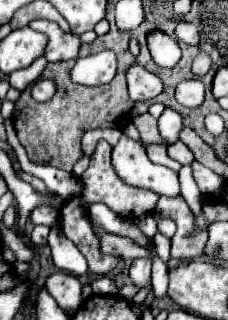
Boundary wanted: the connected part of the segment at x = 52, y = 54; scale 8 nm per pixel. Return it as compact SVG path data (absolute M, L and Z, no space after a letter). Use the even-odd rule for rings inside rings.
M31 21L29 23L31 29L41 31L49 37L49 45L45 49L45 57L49 61L69 61L69 59L77 59L79 47L81 47L81 39L73 33L63 33L61 27L53 21Z

